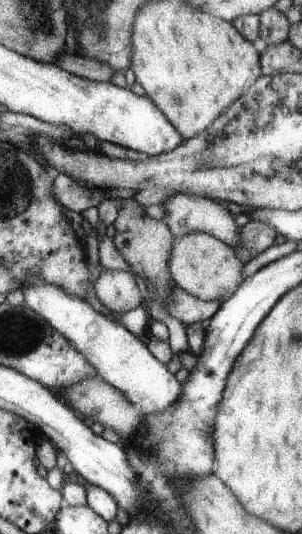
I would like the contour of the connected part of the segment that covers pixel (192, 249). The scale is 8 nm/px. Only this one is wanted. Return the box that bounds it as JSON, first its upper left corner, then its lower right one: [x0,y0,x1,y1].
[168,232,244,302]

